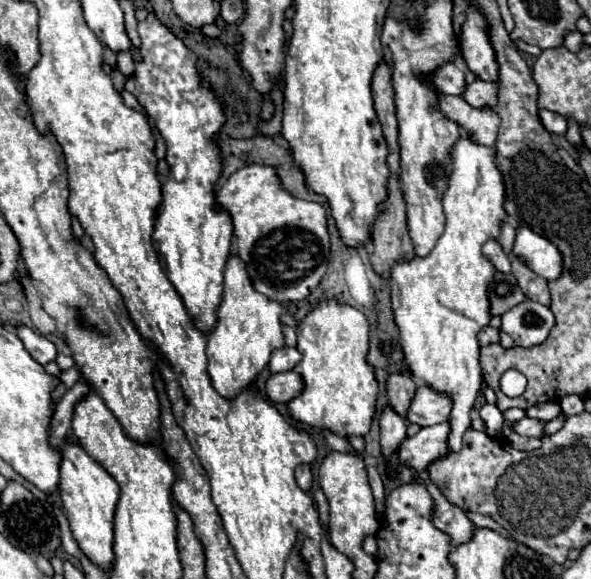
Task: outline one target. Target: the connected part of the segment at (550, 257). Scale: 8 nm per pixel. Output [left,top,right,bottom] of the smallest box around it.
[513,227,561,281]

